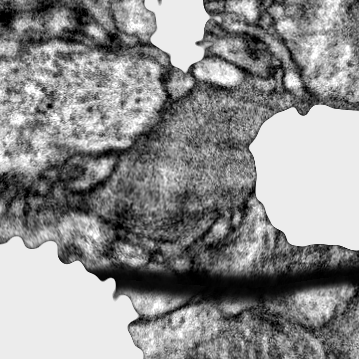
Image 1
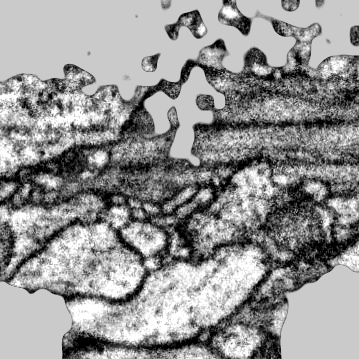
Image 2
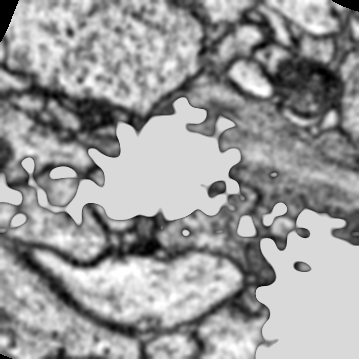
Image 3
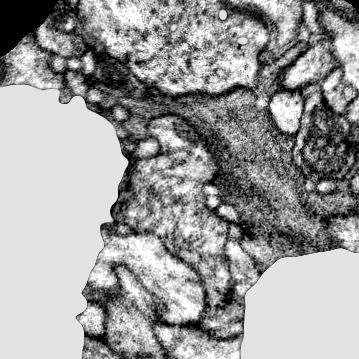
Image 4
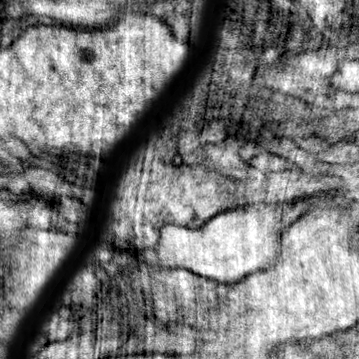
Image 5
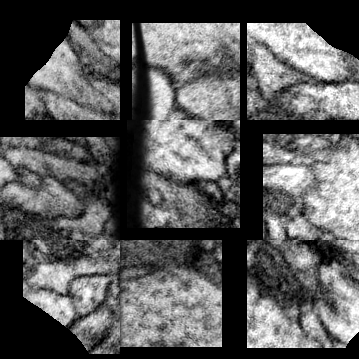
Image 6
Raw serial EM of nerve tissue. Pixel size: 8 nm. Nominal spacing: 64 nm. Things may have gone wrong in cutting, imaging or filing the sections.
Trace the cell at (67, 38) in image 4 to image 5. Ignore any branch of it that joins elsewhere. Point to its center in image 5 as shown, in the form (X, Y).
(43, 181)

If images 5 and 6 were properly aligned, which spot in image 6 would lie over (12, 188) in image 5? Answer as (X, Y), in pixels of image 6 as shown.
(336, 271)

